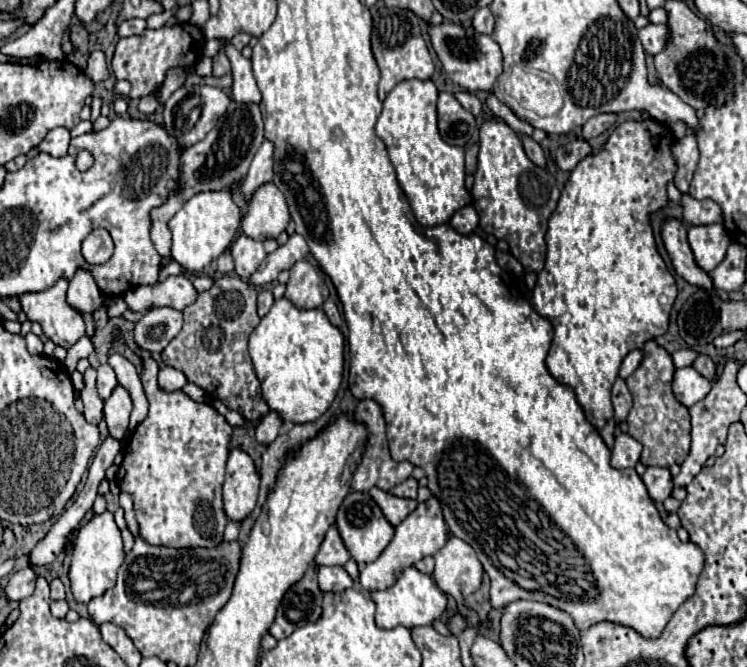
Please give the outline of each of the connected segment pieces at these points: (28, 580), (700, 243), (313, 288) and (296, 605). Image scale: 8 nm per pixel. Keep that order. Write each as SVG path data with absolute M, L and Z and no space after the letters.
M25 567L25 569L17 571L17 573L11 577L11 581L7 583L7 587L5 587L7 599L9 599L9 601L21 601L21 599L33 595L37 577L39 577L39 575L35 573L33 567Z
M721 223L695 225L689 229L689 245L693 249L695 261L705 271L713 271L725 259L729 241L731 239Z
M303 259L295 263L293 269L289 269L289 273L291 277L287 281L285 297L301 309L321 307L323 301L329 297L329 291L319 273L313 269L313 265Z
M311 567L305 573L305 577L285 593L269 633L275 639L281 639L281 637L289 637L289 633L293 633L305 623L317 621L317 617L321 615L321 601L323 601L323 593L317 587L315 567Z

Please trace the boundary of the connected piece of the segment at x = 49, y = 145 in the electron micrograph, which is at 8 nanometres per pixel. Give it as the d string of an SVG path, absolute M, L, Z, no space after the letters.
M65 127L51 129L51 131L45 135L45 139L41 141L39 151L45 151L45 153L49 153L49 155L53 155L53 157L61 157L61 155L67 153L69 139L71 139L69 129L65 129Z

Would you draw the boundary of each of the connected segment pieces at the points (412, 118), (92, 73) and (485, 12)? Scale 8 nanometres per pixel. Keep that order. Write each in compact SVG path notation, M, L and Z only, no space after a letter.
M405 79L397 83L383 101L377 135L387 147L413 215L423 227L447 223L457 209L471 203L471 195L465 189L465 151L445 143L437 129L437 89L433 81Z
M93 51L89 55L89 63L85 69L85 75L89 79L93 79L95 83L101 83L105 79L109 79L109 69L107 69L107 57L103 51Z
M487 7L479 9L479 11L475 13L475 17L473 17L473 27L475 27L477 33L491 35L491 33L493 33L493 27L495 27L495 17L493 17L493 13L491 13Z

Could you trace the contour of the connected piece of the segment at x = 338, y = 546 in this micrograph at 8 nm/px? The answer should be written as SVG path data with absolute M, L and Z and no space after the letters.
M333 525L327 531L327 537L325 537L325 541L323 541L323 545L315 557L315 565L317 567L321 567L321 565L345 565L347 559L349 559L349 551L345 549L339 531Z

